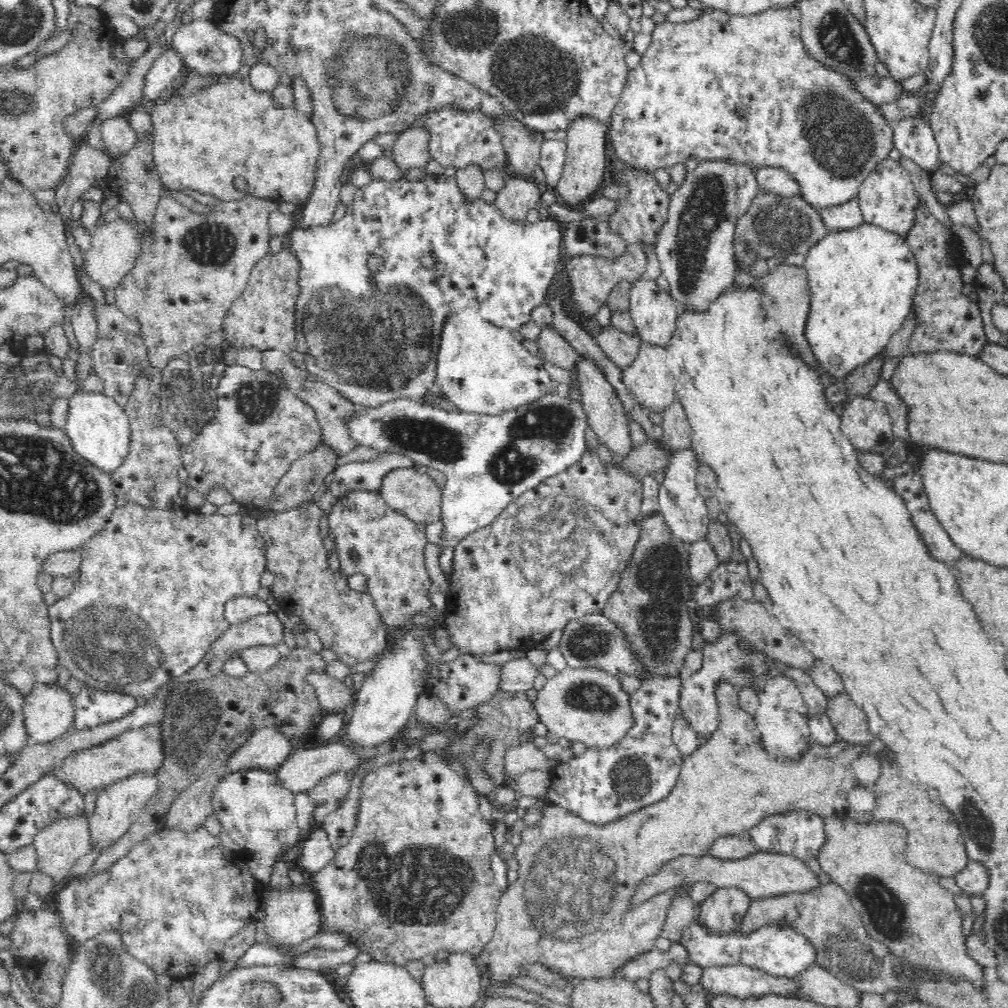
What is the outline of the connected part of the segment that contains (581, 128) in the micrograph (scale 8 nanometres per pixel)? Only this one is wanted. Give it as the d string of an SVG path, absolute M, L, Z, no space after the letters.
M580 118L563 134L567 141L567 159L564 163L562 178L552 189L556 190L560 204L564 204L568 210L583 211L584 204L592 200L607 183L604 174L611 161L604 146L606 132L606 126L600 126L589 118L584 120Z

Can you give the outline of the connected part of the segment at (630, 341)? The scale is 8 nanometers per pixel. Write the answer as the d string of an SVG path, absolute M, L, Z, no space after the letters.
M612 325L602 327L595 339L603 353L620 368L634 362L642 341L638 333L627 333Z

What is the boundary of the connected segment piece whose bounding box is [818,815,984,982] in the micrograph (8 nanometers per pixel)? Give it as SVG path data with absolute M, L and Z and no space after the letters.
M833 815L825 818L826 846L818 860L825 874L830 875L831 883L840 886L857 913L860 913L865 930L879 942L886 944L894 956L904 956L911 968L946 969L948 973L966 975L972 982L980 982L982 968L970 960L964 952L962 915L956 910L954 896L938 884L934 874L923 868L910 866L904 856L904 824L860 821L850 815Z

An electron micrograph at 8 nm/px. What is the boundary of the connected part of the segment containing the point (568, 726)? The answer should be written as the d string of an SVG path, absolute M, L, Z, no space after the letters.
M582 666L582 668L567 667L547 678L546 684L537 690L536 700L533 700L539 721L546 726L548 732L573 741L581 741L586 746L608 746L619 739L630 726L631 716L627 705L627 693L621 689L618 681L604 668Z

